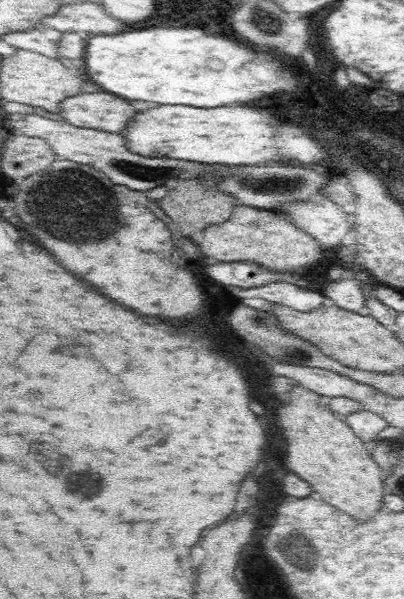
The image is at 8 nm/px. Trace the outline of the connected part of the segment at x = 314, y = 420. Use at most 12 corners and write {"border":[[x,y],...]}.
{"border":[[300,384],[276,406],[284,466],[360,519],[383,508],[381,467]]}

